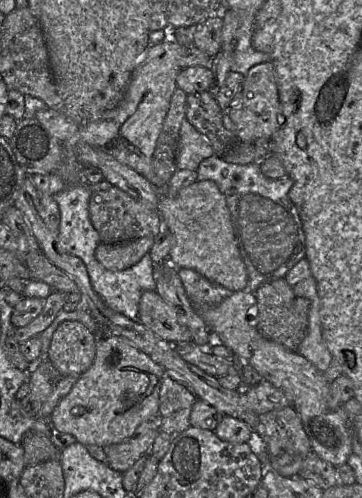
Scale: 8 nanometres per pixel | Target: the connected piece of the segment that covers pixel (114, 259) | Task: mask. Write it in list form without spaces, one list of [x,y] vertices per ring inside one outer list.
[[[142,237],[117,244],[100,243],[95,249],[97,261],[106,269],[121,271],[138,263],[149,254],[154,237]]]

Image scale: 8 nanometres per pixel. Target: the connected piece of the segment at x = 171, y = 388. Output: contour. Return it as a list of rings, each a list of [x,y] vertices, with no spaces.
[[[168,372],[165,373],[159,393],[160,417],[166,417],[182,408],[191,407],[196,400],[196,396],[184,384]]]

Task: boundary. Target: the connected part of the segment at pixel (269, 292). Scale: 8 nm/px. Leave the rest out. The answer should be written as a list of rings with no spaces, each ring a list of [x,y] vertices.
[[[285,278],[272,280],[261,285],[255,292],[256,327],[263,337],[281,344],[290,351],[297,352],[307,335],[310,303],[297,296]]]

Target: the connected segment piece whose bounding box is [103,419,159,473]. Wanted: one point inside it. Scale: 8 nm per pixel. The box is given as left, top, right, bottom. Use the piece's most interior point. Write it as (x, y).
(120, 457)

